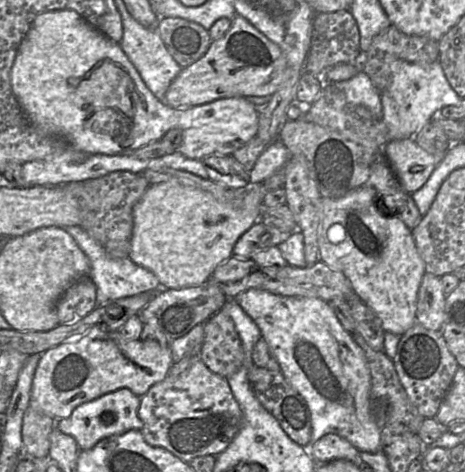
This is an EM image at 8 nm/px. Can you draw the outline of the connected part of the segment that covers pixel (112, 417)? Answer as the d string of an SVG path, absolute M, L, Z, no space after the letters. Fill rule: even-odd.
M127 388L116 390L77 406L69 417L57 420L56 428L72 436L81 450L91 449L104 438L142 428L138 416L140 398Z

